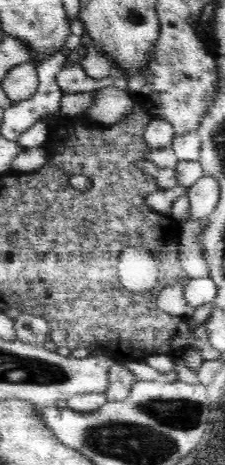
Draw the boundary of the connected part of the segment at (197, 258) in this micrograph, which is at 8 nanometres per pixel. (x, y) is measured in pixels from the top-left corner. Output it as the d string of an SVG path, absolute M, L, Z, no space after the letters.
M207 217L197 221L182 222L179 264L189 279L208 277L208 264L204 259L204 249L202 249L202 243L198 241L198 236L206 228L206 224L208 224Z

